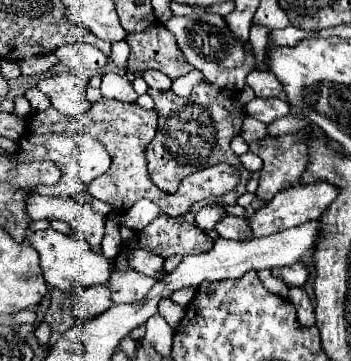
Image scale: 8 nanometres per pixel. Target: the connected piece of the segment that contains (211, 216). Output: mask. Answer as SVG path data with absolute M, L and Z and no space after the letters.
M203 206L197 214L195 214L195 226L199 226L201 230L213 230L213 224L225 216L225 212L219 206Z

